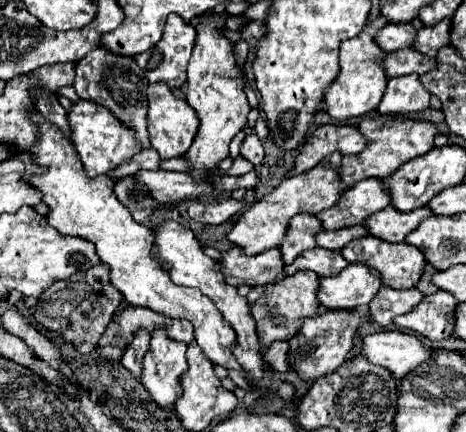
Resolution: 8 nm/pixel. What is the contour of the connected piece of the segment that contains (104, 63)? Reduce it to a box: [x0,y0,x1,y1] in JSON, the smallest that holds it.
[73,48,149,150]

